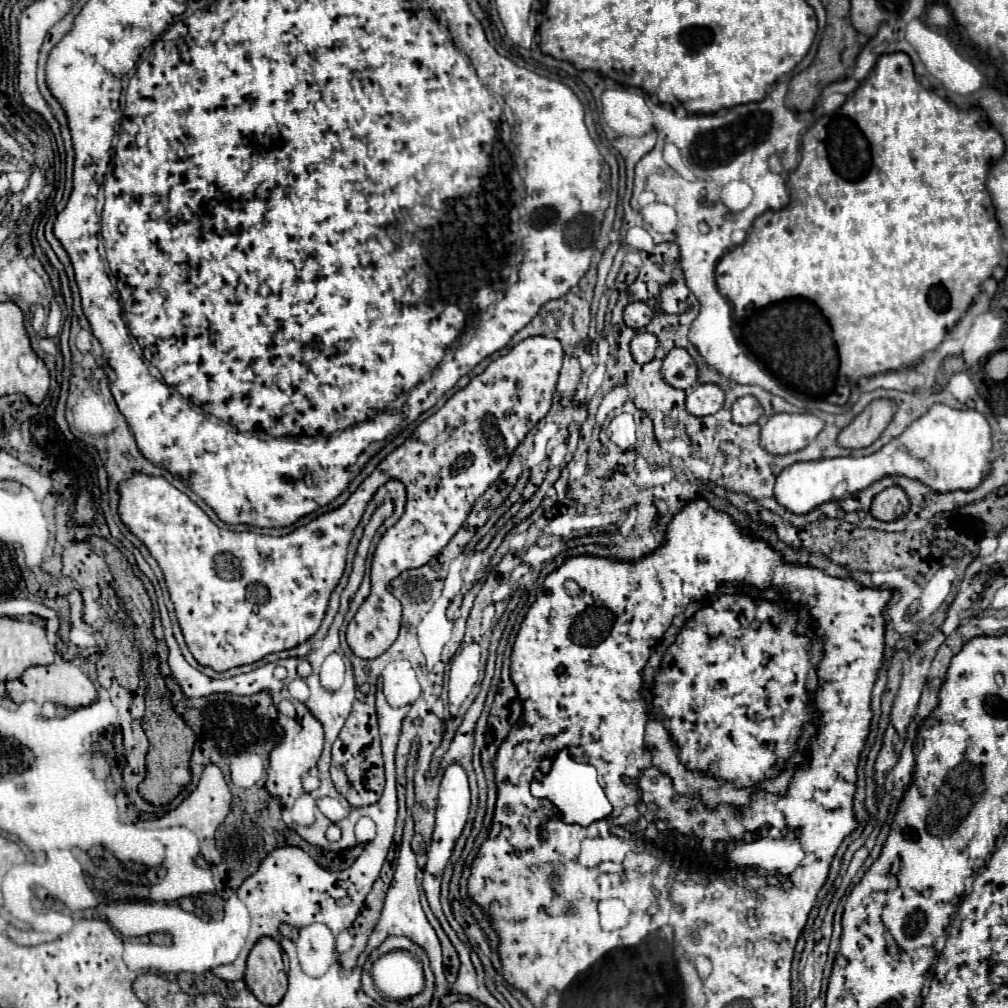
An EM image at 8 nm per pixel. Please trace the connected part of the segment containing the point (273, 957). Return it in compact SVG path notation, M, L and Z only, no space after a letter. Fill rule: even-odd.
M262 937L254 945L248 955L244 983L264 1005L278 1005L282 1001L288 977L282 965L282 949L274 939Z

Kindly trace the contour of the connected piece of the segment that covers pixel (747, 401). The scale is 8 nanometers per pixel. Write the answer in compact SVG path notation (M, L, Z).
M752 395L740 397L732 405L732 421L736 421L738 425L750 425L756 423L758 419L762 419L762 409Z

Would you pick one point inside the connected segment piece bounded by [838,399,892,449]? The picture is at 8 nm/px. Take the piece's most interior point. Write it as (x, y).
(866, 428)

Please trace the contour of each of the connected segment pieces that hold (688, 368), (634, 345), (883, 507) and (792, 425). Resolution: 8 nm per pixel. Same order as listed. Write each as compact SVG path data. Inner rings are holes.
M672 349L662 363L662 379L676 389L696 387L696 363L686 349Z
M646 331L636 333L636 337L630 341L630 353L632 353L634 361L640 363L640 365L654 359L656 347L658 347L658 339L652 337L652 333L646 333Z
M894 485L892 489L884 489L874 497L870 513L880 521L896 521L904 517L908 509L910 509L908 495Z
M778 413L764 421L760 429L760 447L772 455L788 455L804 449L816 439L824 421L812 413Z

